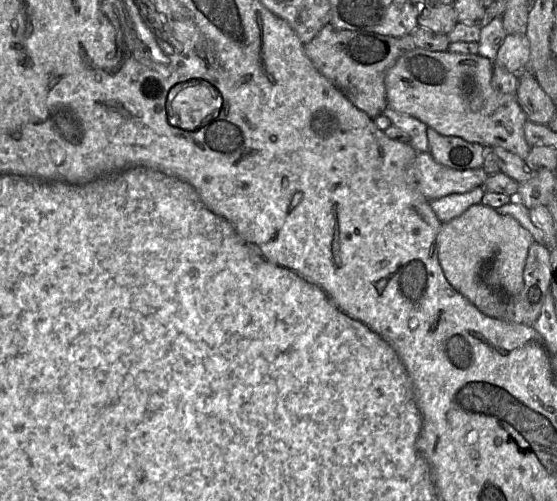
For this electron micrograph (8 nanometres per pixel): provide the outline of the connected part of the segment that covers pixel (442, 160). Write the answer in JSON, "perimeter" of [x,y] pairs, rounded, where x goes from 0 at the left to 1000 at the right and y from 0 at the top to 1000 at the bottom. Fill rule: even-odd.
{"perimeter":[[[767,255],[770,305],[790,329],[838,339],[864,335],[869,325],[871,291],[844,285],[820,271],[799,271]]]}

